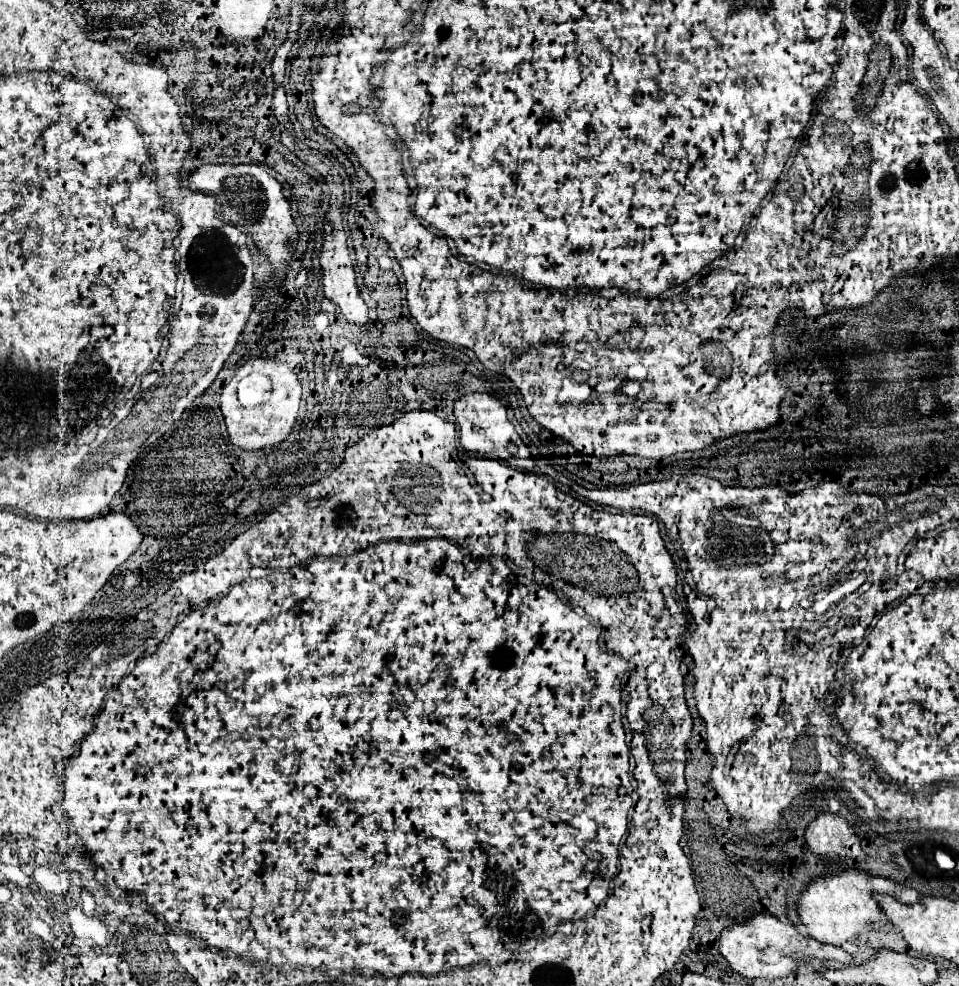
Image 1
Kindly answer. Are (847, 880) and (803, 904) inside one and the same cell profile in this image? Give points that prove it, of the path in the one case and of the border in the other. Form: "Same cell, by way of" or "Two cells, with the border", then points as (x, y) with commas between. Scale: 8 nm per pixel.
Same cell, by way of (827, 899)

